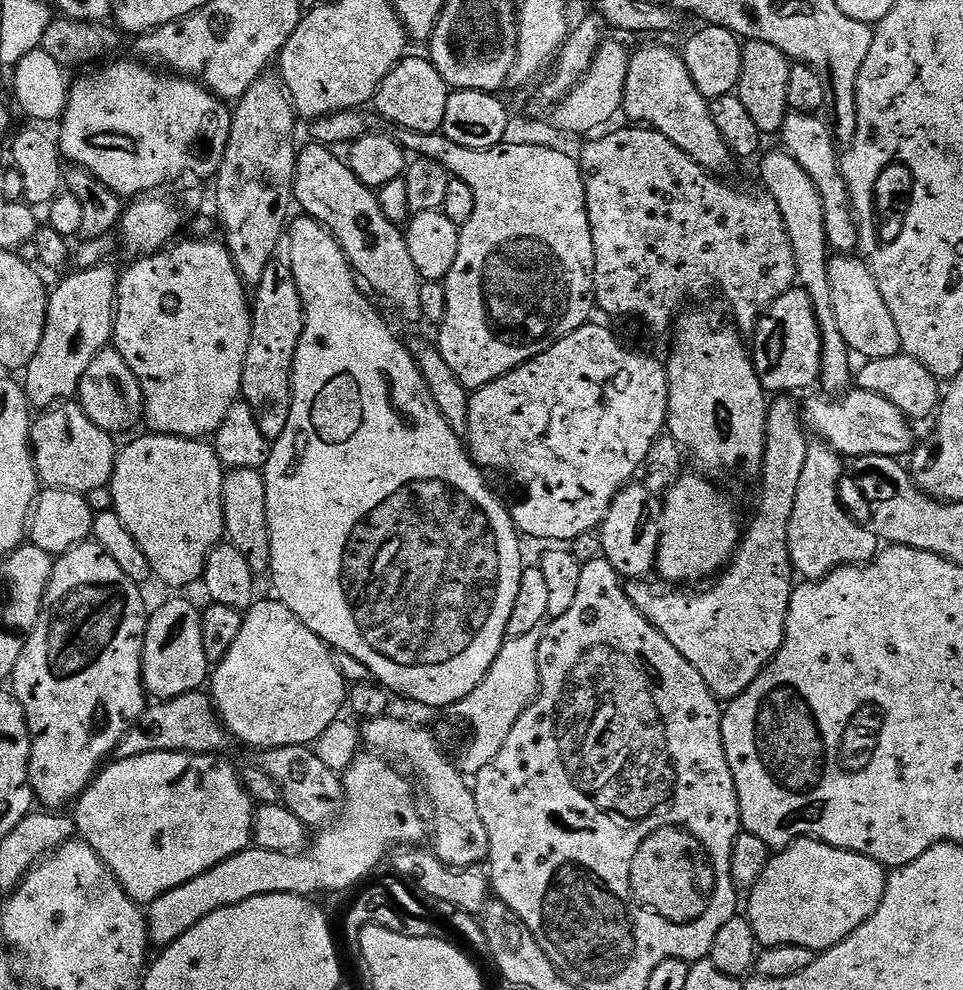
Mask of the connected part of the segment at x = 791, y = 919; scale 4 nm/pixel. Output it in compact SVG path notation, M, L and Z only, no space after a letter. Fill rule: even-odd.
M796 840L787 848L779 849L769 859L766 870L762 870L762 878L747 893L748 909L746 915L750 926L754 926L754 934L757 941L765 948L774 946L806 946L817 954L826 951L827 948L838 946L878 906L884 897L884 891L888 885L888 872L884 865L874 862L874 858L866 858L857 852L835 848L824 844L820 840Z

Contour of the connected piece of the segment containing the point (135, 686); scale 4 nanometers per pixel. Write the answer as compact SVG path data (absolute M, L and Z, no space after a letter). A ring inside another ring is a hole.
M95 542L75 544L69 552L64 552L53 563L52 577L42 602L42 610L34 630L28 635L22 654L18 658L18 666L14 666L10 677L10 688L16 701L22 706L24 717L28 723L28 732L32 735L32 753L28 767L28 780L32 783L35 799L40 800L45 809L60 810L63 804L71 805L80 795L88 789L94 777L101 771L102 765L115 753L118 742L132 729L146 707L146 693L144 691L144 675L142 674L142 658L144 657L144 635L148 629L149 609L144 609L144 596L141 585L136 584L126 574L122 574L118 562L102 550Z

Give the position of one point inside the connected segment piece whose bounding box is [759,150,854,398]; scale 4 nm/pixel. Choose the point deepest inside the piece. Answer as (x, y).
(798, 201)

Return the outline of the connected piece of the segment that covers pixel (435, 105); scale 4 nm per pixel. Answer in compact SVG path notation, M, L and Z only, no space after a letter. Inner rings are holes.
M405 55L399 64L395 64L380 83L380 89L374 97L374 105L392 124L397 124L404 132L423 132L436 134L443 129L446 118L446 102L450 95L448 83L438 74L431 59Z

